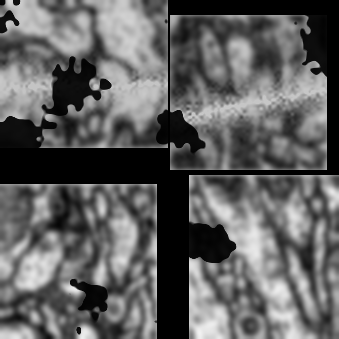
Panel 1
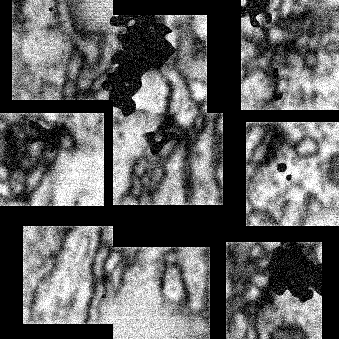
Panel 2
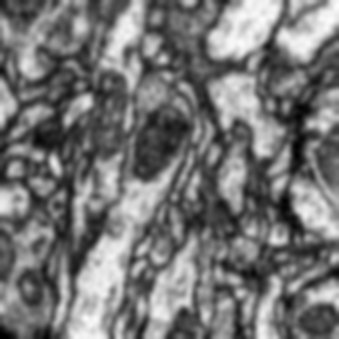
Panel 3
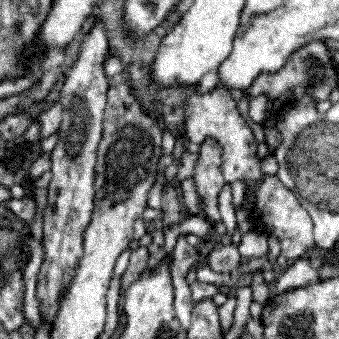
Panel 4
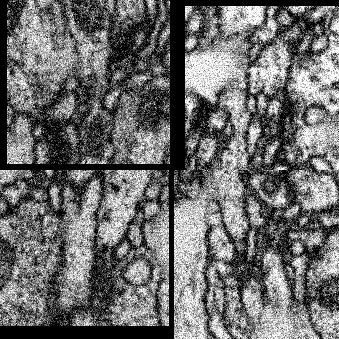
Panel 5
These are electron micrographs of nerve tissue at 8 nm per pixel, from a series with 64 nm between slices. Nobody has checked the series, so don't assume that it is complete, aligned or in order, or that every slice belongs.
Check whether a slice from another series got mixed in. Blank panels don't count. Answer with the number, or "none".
none

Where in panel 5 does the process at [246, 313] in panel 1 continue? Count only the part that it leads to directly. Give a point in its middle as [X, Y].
[137, 308]

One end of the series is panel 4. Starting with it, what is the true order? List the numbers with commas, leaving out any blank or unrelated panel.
4, 3, 1, 5, 2

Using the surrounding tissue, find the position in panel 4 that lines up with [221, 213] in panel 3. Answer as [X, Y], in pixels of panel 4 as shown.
[195, 224]

